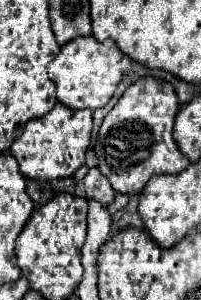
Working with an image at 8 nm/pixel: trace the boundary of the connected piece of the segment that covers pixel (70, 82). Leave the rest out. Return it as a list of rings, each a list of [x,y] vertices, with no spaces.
[[[77,37],[61,47],[61,53],[47,65],[49,79],[57,85],[57,99],[69,109],[99,109],[109,103],[119,81],[121,81],[121,59],[119,47],[109,41],[95,41],[95,37]]]

